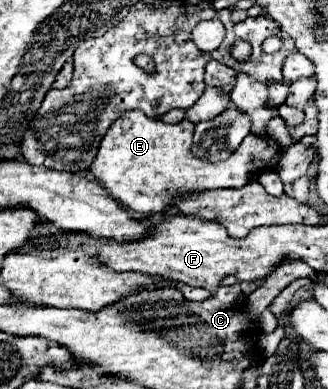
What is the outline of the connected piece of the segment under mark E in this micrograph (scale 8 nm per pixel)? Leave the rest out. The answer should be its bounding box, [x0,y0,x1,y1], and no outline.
[86,111,282,215]

